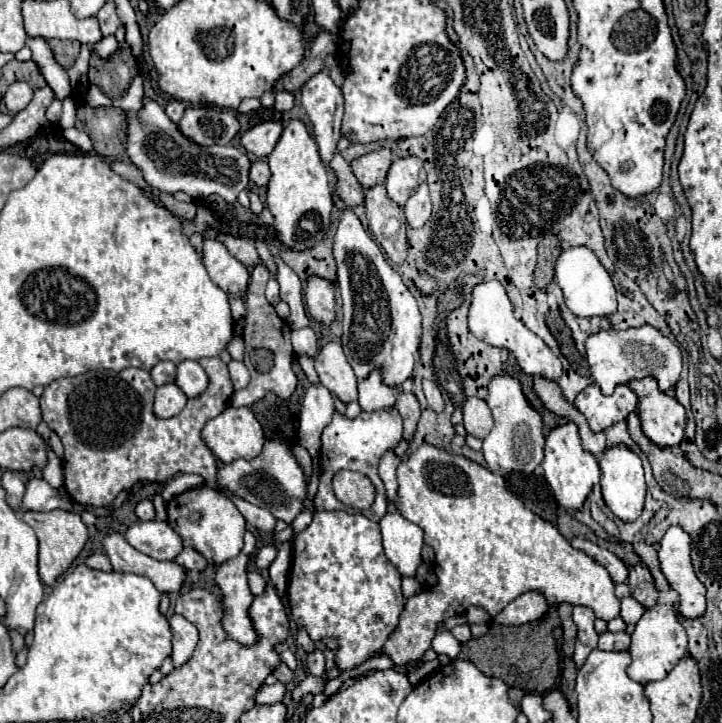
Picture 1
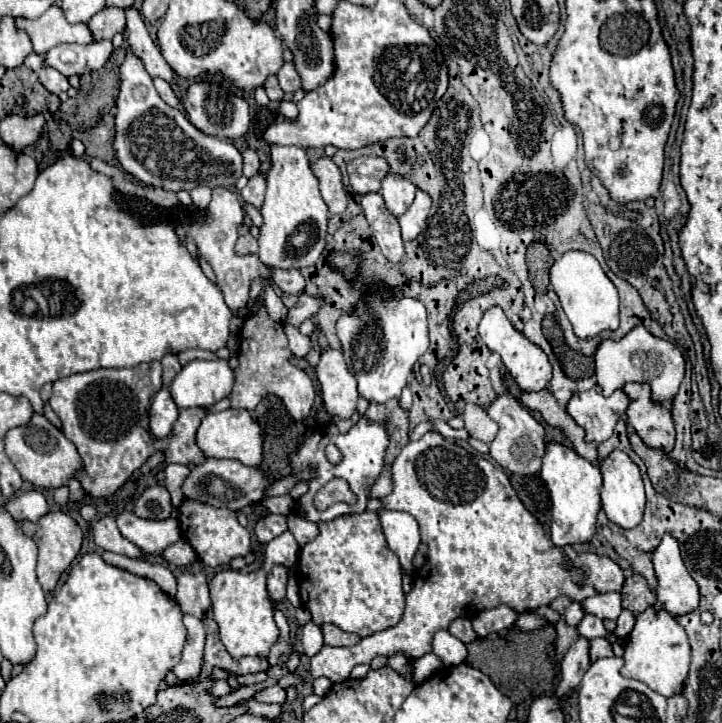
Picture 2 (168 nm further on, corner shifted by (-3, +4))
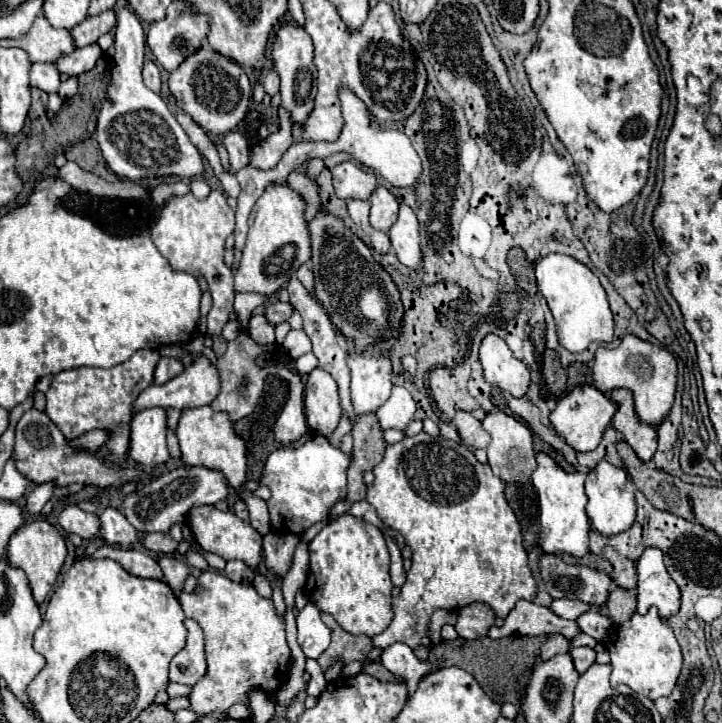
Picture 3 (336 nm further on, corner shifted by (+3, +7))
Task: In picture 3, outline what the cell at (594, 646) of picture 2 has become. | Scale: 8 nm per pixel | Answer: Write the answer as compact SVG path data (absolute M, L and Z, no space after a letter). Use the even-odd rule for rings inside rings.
M572 647L570 655L578 673L584 673L596 661L596 651L592 647Z

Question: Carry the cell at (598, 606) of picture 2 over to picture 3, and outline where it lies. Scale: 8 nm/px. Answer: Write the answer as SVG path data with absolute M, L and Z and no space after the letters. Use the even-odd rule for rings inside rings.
M556 599L550 609L552 609L558 617L578 619L582 613L594 609L594 605L584 605L584 601L572 601L572 599Z

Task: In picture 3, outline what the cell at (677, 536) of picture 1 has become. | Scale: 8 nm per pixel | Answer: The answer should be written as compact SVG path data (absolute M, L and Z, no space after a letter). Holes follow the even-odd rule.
M648 547L638 559L638 613L656 605L660 617L668 619L680 609L680 587L666 571L660 549Z

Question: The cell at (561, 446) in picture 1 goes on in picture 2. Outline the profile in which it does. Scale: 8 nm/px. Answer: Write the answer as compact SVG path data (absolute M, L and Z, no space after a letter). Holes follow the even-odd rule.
M548 444L542 458L542 480L550 490L552 500L552 522L550 522L550 540L554 546L562 548L566 544L586 544L596 532L596 514L600 510L600 486L602 474L600 468L588 460L582 460L572 448L562 444Z

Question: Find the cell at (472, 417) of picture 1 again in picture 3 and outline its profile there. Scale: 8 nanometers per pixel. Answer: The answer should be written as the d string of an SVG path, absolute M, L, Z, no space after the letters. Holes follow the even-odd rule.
M460 411L460 413L456 413L452 423L456 425L456 429L458 429L460 437L464 439L464 443L468 443L468 445L472 445L476 449L486 449L488 447L490 437L484 431L482 423L476 417L472 417L472 413Z

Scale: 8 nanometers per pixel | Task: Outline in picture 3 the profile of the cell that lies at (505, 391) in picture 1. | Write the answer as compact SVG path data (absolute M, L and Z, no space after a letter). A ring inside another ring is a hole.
M492 411L482 419L484 429L490 433L492 443L488 447L488 463L492 471L502 479L502 481L514 481L514 483L526 483L536 469L536 455L532 449L532 431L530 427L516 419L514 415L508 415L504 411Z

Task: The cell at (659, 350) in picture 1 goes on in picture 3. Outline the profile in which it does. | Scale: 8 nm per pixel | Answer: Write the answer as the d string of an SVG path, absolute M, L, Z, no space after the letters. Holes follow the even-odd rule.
M628 335L614 349L598 347L596 357L592 361L592 373L594 387L602 393L610 393L616 387L630 389L634 393L636 413L644 423L660 425L672 407L676 393L676 359L660 345Z

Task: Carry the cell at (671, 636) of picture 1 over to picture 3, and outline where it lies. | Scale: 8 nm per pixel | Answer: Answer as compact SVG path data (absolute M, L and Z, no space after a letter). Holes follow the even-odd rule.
M652 607L646 615L634 613L626 623L618 625L606 647L612 657L610 683L614 687L624 683L652 701L656 701L662 695L670 695L676 687L682 669L682 653L672 627L658 615L656 607Z

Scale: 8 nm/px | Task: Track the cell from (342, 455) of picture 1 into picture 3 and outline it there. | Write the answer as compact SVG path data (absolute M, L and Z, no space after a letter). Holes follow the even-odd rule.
M312 435L300 447L282 447L270 453L260 485L272 491L268 499L272 529L280 533L302 533L302 529L326 519L330 507L348 495L346 473L350 463L352 453L334 447L324 435Z

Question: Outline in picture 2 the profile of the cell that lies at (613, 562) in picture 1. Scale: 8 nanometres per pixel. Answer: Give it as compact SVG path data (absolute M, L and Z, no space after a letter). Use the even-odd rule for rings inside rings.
M572 546L562 548L568 558L568 566L582 570L584 578L580 584L590 584L598 594L620 592L624 584L624 574L616 562L598 554L576 554Z

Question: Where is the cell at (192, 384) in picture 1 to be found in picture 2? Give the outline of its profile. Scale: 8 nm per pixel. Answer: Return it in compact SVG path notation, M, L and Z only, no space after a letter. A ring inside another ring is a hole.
M192 360L170 384L170 396L182 408L208 408L232 392L234 372L228 360Z

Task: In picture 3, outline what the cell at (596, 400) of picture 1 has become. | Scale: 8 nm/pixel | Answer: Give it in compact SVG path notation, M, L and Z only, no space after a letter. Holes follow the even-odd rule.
M578 385L560 399L558 407L550 413L550 423L578 453L582 453L598 447L604 429L610 425L614 413L616 413L616 403L608 395L598 391L594 385Z

